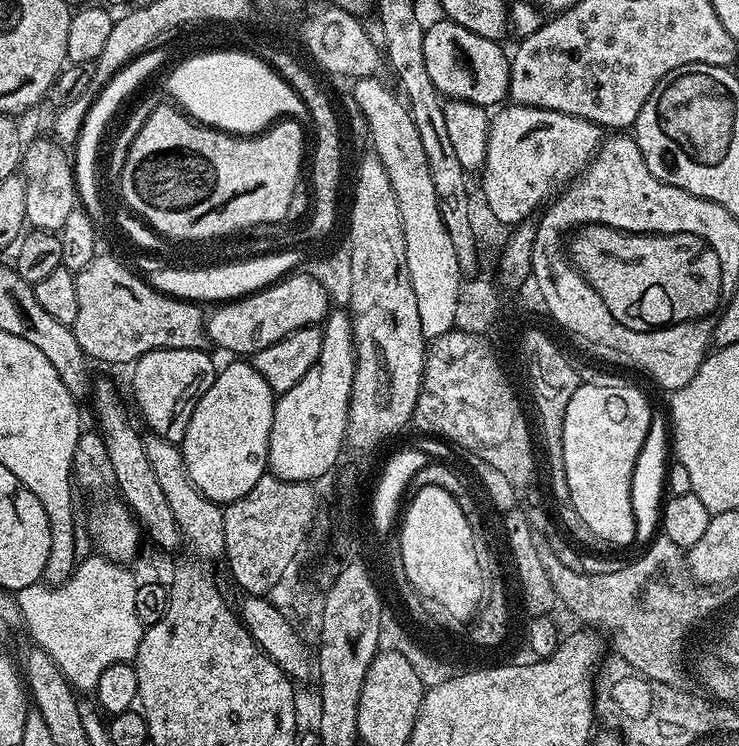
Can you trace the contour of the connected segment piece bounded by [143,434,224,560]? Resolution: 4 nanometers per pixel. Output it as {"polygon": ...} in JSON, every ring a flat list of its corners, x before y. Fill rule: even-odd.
{"polygon":[[151,434,145,435,143,439,146,458,150,458,154,478,158,478,162,495,166,498,170,511,174,513,174,522,178,522,183,543,189,544,193,554,204,560,221,559,224,556,224,508,206,498,200,493,198,486,194,486,184,465,183,451,177,445]]}

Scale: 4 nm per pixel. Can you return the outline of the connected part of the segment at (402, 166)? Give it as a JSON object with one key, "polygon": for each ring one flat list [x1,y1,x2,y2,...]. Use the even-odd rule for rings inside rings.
{"polygon":[[379,75,361,76,352,88,352,100,368,123,372,135,371,151,379,156,386,174,390,174,390,186,394,186,394,198,398,198,398,210,402,214,402,230,406,238,406,266,410,270,410,282,414,286,414,298,418,298,418,319,422,322,425,341,439,338,439,334,451,324,455,312,456,290,462,285,462,273,458,254,454,254,454,242,442,226,442,214,438,214,438,194,434,194,434,178,430,178,430,166,426,162,426,150,422,150,422,138,418,138,418,126,408,112,408,105,395,91,391,92,380,81]]}

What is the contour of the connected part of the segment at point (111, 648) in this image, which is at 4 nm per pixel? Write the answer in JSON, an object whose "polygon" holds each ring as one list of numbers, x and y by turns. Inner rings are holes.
{"polygon":[[91,555,77,563,66,582,31,584,15,593,32,642,50,654,68,683,80,692,93,691,108,666,133,661,145,629,135,613,139,585,133,571,108,557]]}

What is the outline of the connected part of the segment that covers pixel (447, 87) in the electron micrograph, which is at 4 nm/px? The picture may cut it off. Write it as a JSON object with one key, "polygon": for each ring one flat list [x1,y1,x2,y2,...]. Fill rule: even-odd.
{"polygon":[[439,19,425,27,422,55,426,57,426,74,430,74,430,82,434,82,441,97,485,106,503,105,508,95,512,69,509,53,504,53,497,41,482,38,482,34,474,34,474,30,458,26,458,22]]}

